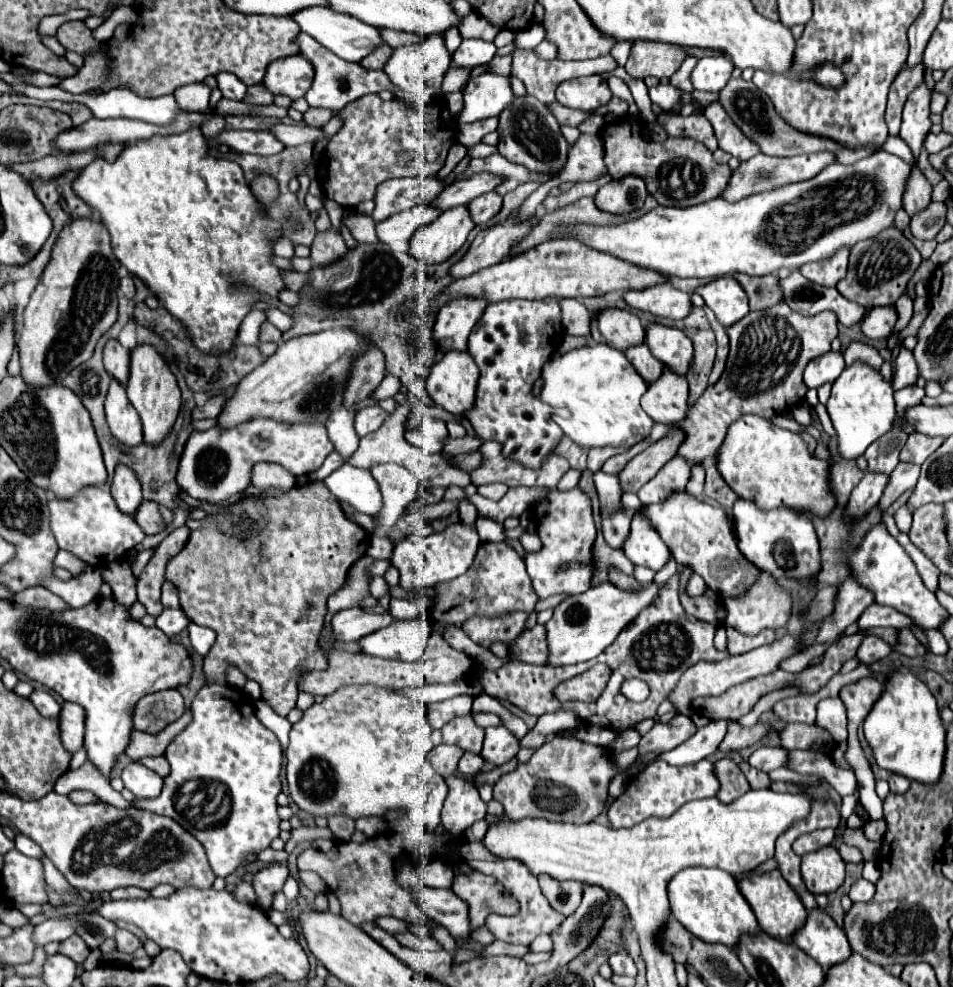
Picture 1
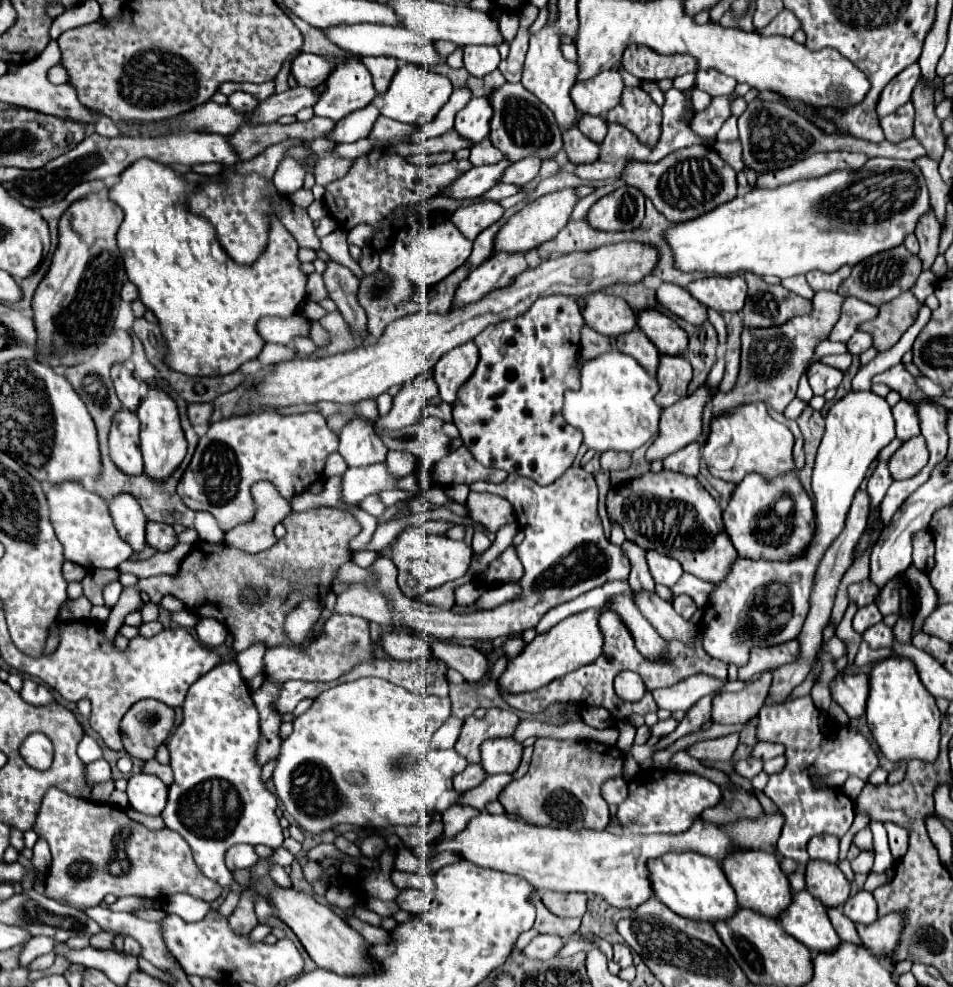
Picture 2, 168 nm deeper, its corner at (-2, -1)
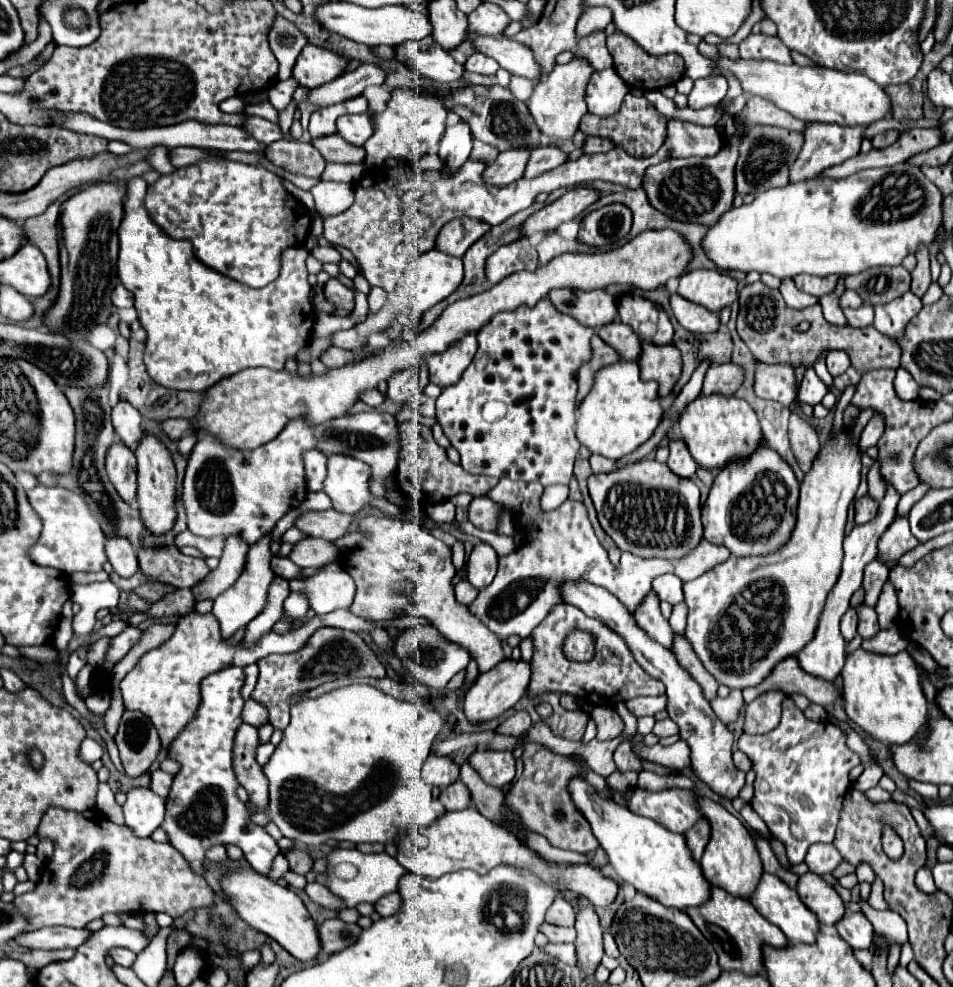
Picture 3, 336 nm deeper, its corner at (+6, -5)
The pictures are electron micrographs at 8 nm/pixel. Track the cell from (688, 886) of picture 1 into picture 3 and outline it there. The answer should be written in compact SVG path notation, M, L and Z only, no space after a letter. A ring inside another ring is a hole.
M573 776L567 790L575 808L589 822L593 836L607 852L609 862L613 864L621 880L633 884L639 892L655 898L657 902L679 910L699 906L709 900L709 882L701 874L699 864L693 862L683 834L675 834L651 818L633 814L627 806L617 804L611 798L603 798L585 780L585 776Z

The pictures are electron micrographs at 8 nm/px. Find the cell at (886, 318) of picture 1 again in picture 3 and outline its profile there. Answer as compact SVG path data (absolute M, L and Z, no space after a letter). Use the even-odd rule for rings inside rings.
M833 350L833 354L827 354L825 362L827 362L827 370L829 370L829 374L831 374L833 378L835 378L835 376L841 376L841 374L851 366L849 356L847 356L843 350Z

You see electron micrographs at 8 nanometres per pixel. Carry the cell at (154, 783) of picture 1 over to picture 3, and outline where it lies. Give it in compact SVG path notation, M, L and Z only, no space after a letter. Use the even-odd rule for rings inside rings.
M133 788L123 806L125 826L137 838L149 838L165 818L165 802L149 788Z

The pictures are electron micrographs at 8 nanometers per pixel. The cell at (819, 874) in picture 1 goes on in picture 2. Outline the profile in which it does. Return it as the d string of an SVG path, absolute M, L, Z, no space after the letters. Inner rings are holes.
M809 860L805 870L807 892L825 906L841 906L849 898L849 880L837 864Z

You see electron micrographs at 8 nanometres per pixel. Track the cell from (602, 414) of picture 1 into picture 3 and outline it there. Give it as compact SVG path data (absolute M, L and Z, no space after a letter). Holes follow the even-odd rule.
M621 360L613 366L601 368L595 376L591 392L577 408L577 438L593 454L619 460L645 444L663 420L663 406L657 392L657 382L643 382L639 378L637 362Z

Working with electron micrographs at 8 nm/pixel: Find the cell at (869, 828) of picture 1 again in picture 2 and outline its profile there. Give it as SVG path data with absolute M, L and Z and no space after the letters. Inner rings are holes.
M863 850L855 860L851 860L851 868L853 872L861 872L861 874L869 874L873 866L873 852L871 850Z

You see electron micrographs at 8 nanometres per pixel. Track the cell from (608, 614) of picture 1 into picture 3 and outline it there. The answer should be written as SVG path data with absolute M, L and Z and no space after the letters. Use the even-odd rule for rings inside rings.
M523 660L501 662L501 666L497 666L497 670L489 670L485 674L481 674L465 696L463 712L465 712L467 720L471 724L481 724L481 722L489 722L493 718L499 718L503 712L507 712L509 708L513 708L521 700L521 696L529 684L529 678L531 678L529 664Z

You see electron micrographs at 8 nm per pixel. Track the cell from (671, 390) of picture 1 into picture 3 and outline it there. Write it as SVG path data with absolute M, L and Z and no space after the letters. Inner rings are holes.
M643 342L637 364L641 368L641 380L659 382L661 398L667 398L673 392L673 386L681 376L681 352L673 344L657 346Z

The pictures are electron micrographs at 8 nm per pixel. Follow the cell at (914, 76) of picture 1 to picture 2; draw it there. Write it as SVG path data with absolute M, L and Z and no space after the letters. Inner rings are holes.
M909 100L907 104L899 106L893 114L887 114L885 118L881 118L881 128L885 132L885 138L889 142L901 142L905 138L911 138L913 116L915 116L915 108L913 108L913 102Z

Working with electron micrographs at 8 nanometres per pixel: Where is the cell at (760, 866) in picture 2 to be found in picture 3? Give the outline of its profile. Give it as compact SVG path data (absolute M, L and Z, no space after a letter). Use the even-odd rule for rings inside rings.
M699 796L697 806L701 808L703 818L711 826L709 844L705 846L705 852L703 852L703 856L699 860L703 876L711 884L721 886L723 890L727 890L733 896L749 898L751 896L751 888L757 888L759 876L763 872L761 860L759 860L759 852L755 848L755 842L753 842L749 830L743 826L743 822L739 818L735 818L733 814L729 814L721 804L717 804L713 800L707 800L707 798Z

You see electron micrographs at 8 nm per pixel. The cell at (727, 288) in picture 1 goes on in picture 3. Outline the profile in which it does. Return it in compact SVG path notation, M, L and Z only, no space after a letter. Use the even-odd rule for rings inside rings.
M699 268L699 270L691 270L691 272L685 272L681 278L679 278L679 290L677 290L683 298L687 300L693 300L701 306L707 306L715 312L719 312L721 308L725 306L731 306L735 300L737 300L737 280L731 278L729 274L719 274L719 270L705 270L705 268Z

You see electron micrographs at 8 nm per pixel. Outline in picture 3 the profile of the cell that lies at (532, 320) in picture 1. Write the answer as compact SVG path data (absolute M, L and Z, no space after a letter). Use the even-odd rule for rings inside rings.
M543 298L535 306L519 306L509 312L495 314L479 332L477 332L477 354L469 368L463 372L459 382L449 386L441 392L437 398L437 422L441 424L445 436L451 440L451 446L461 454L461 466L471 474L483 474L483 476L495 476L495 478L509 478L509 480L523 480L523 482L539 482L543 486L549 484L569 484L573 478L573 462L579 452L579 442L575 438L575 396L577 396L577 370L589 362L593 350L591 350L591 336L597 330L579 324L575 318L561 314L553 308L553 304Z

